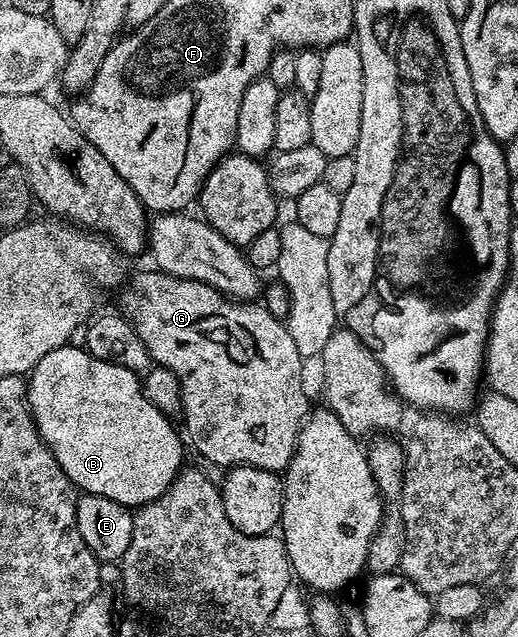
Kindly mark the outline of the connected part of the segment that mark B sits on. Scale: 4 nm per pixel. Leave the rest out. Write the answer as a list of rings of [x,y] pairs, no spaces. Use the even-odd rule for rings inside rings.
[[[68,343],[49,351],[49,355],[45,355],[45,359],[38,361],[26,378],[26,383],[27,406],[31,409],[31,417],[35,421],[37,431],[44,443],[49,447],[49,451],[57,459],[61,471],[65,471],[65,475],[69,475],[69,479],[75,485],[76,490],[82,491],[84,494],[101,495],[105,499],[113,499],[113,503],[121,503],[128,507],[148,505],[153,499],[160,497],[175,482],[175,476],[184,468],[184,438],[181,436],[180,430],[179,433],[175,430],[176,422],[157,407],[153,407],[153,403],[149,403],[149,399],[143,393],[143,382],[140,374],[129,371],[117,363],[97,359],[92,353],[87,352],[86,348],[78,349]]]

